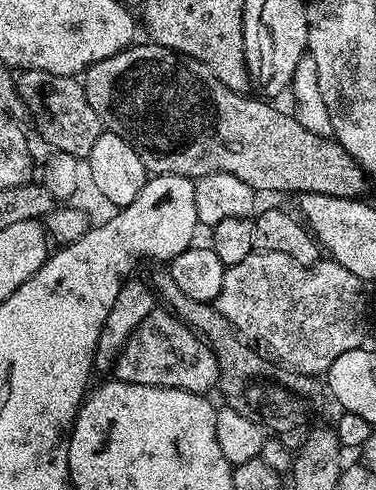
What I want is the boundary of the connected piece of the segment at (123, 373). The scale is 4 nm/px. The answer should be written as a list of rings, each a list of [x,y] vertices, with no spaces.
[[[155,307],[148,315],[148,319],[144,319],[144,323],[140,323],[140,327],[136,327],[136,331],[132,331],[128,343],[122,348],[122,354],[118,356],[118,362],[114,365],[112,373],[117,380],[123,381],[124,383],[183,389],[189,393],[206,395],[209,394],[209,389],[212,389],[212,391],[218,389],[220,367],[218,366],[216,355],[206,346],[206,342],[193,329],[186,326],[169,309]]]

